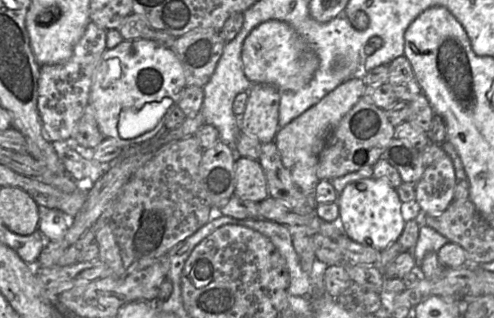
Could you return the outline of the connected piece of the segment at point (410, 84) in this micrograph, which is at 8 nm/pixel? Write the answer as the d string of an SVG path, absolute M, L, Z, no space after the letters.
M406 56L397 57L388 67L388 84L391 85L399 100L411 102L422 93L422 88Z

